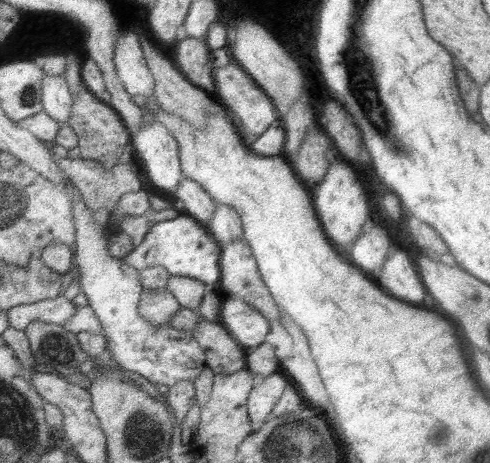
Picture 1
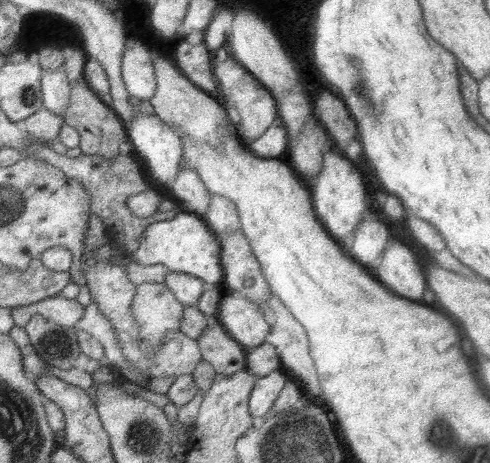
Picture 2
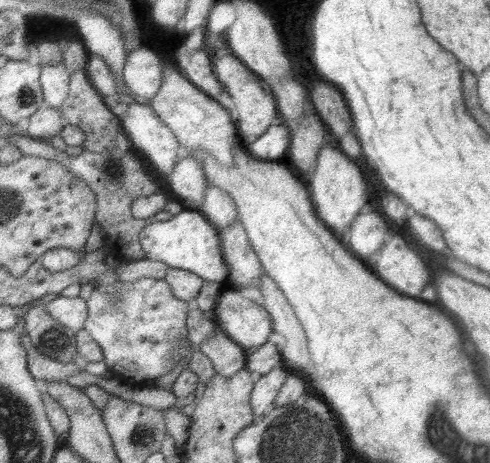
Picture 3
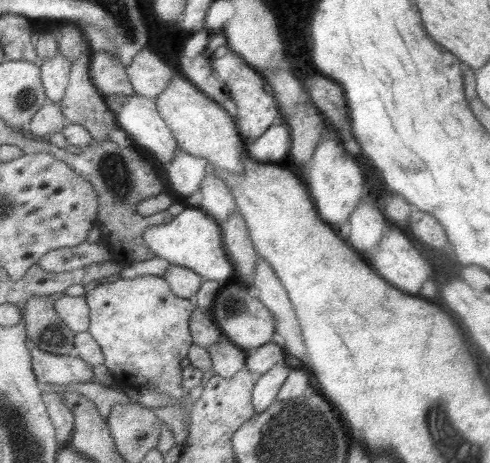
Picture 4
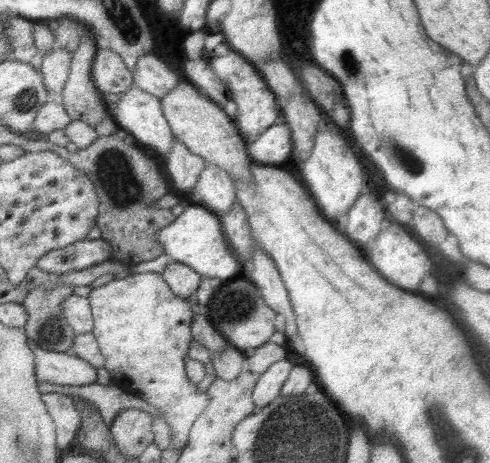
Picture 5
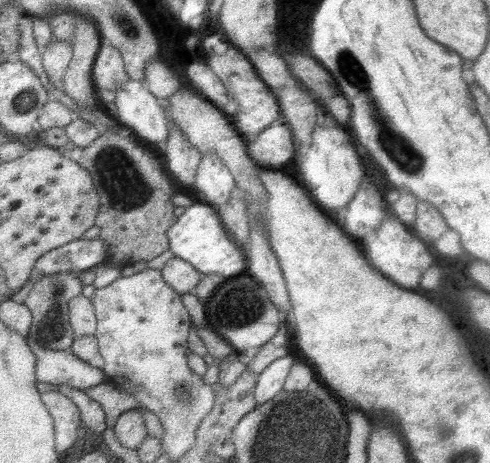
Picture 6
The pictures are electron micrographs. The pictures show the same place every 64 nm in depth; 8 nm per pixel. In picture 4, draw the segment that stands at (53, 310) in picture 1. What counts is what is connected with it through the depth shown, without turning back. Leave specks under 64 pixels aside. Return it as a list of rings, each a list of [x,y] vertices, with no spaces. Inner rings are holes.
[[[61,296],[55,304],[53,310],[61,318],[61,322],[71,328],[75,334],[87,332],[89,328],[89,306],[83,296]]]

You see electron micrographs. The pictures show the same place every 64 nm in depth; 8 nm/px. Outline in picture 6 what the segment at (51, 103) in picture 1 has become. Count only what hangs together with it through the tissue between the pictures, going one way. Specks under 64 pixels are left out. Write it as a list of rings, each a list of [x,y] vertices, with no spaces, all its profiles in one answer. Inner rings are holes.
[[[53,38],[51,44],[45,50],[41,50],[41,58],[43,58],[43,70],[47,72],[49,82],[55,88],[61,88],[61,80],[67,72],[67,64],[73,58],[73,44],[59,42],[57,38]]]

